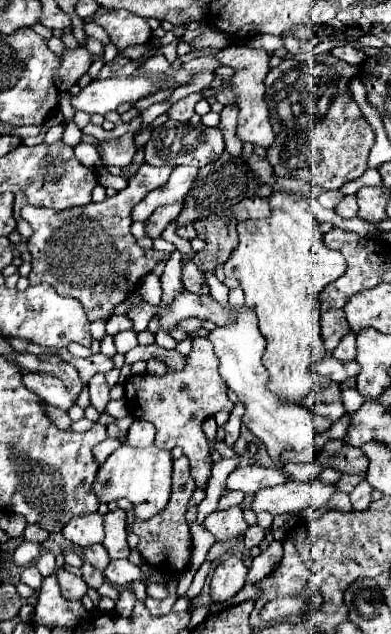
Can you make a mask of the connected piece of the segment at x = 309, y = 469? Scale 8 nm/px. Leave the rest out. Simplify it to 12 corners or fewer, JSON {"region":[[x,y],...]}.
{"region":[[317,459],[311,463],[287,463],[283,469],[295,481],[315,479],[323,471]]}

